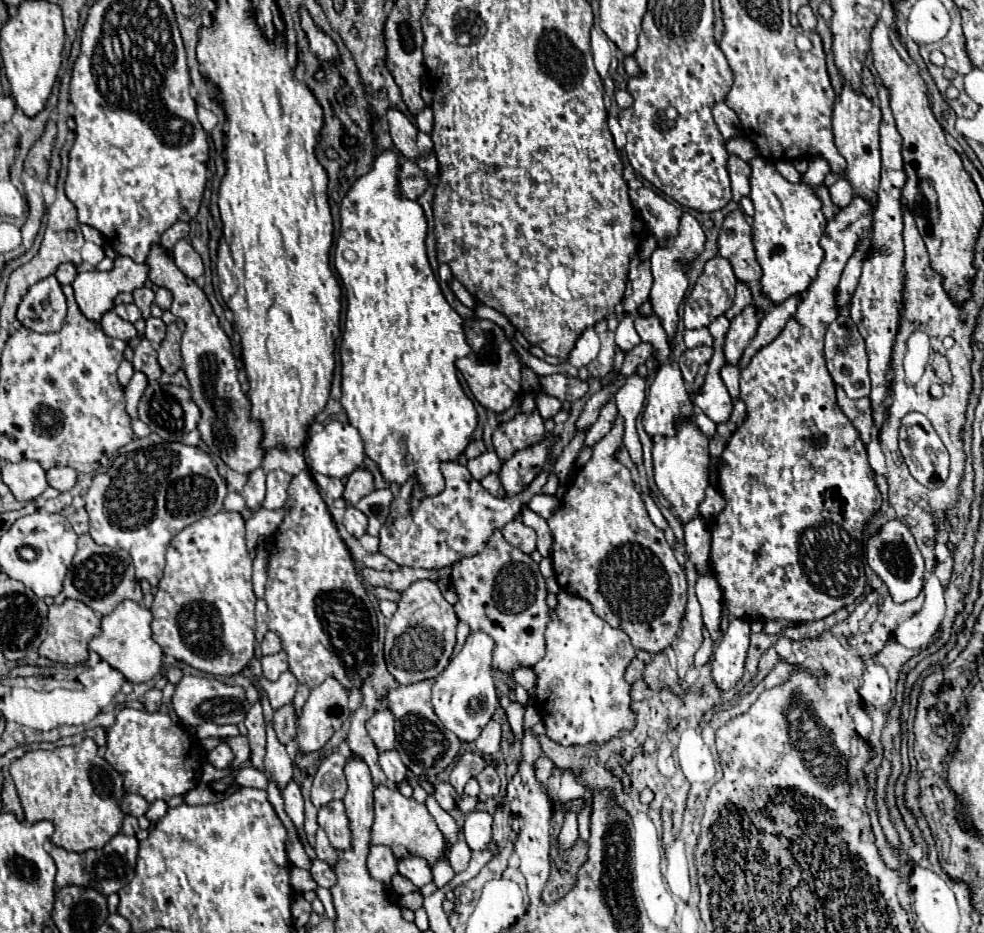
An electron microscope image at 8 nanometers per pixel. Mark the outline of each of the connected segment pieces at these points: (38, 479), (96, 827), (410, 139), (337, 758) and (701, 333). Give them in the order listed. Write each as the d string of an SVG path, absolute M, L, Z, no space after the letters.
M36 461L4 463L2 481L18 501L32 501L48 487L46 471Z
M84 739L78 745L28 751L10 765L10 775L16 783L26 821L54 823L52 845L84 853L88 849L102 849L120 833L124 821L124 813L120 811L124 797L122 775L104 757L98 757L98 747L92 739Z
M390 107L388 113L388 125L390 125L390 135L394 139L396 149L400 149L402 155L406 155L408 159L418 157L418 147L416 147L416 125L412 125L412 121L406 117L406 113L402 113L396 107Z
M333 752L319 766L312 783L312 799L316 807L322 807L336 799L344 799L347 791L344 766L347 760L339 752Z
M688 329L684 333L684 343L688 349L700 347L700 345L712 345L712 335L708 329Z

